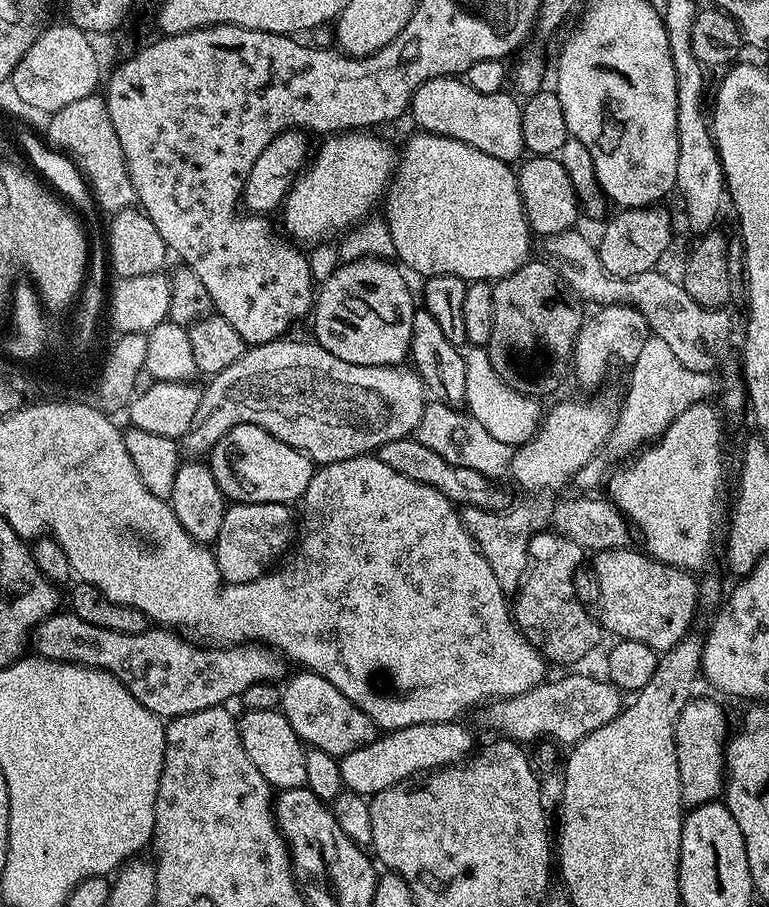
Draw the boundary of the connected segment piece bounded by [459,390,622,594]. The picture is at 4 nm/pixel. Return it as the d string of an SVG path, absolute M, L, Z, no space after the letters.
M597 391L589 400L564 400L543 413L539 431L531 440L521 444L512 454L510 477L528 492L533 488L540 492L532 496L528 504L509 507L505 511L488 512L486 509L461 507L460 521L468 528L468 533L480 547L480 552L490 562L494 578L506 594L515 593L528 570L528 547L532 537L545 527L546 517L553 507L554 499L548 492L560 492L567 484L571 485L576 475L590 461L597 459L607 445L616 420L620 416L621 393Z

